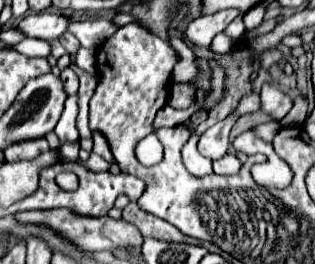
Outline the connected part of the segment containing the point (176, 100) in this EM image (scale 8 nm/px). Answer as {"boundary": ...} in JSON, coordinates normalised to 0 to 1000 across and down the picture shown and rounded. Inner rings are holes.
{"boundary":[[[549,314],[543,322],[543,360],[537,360],[537,398],[562,405],[562,413],[587,413],[600,398],[619,390],[619,322],[613,314]]]}

